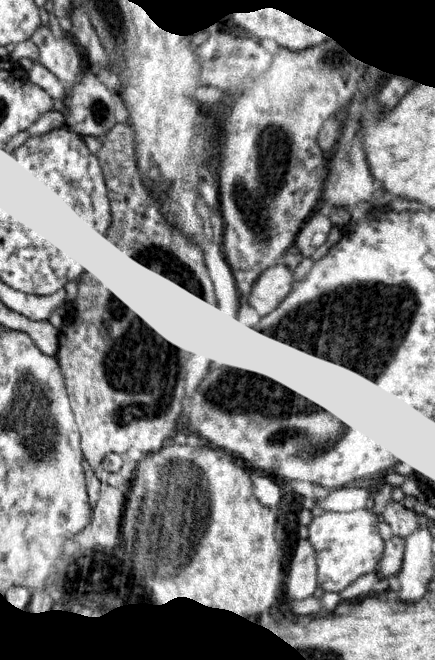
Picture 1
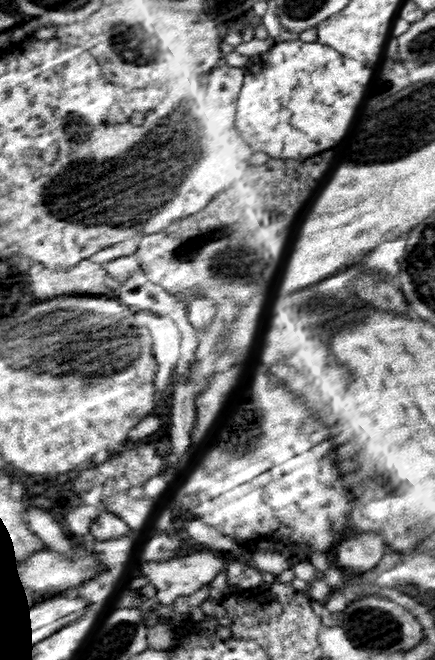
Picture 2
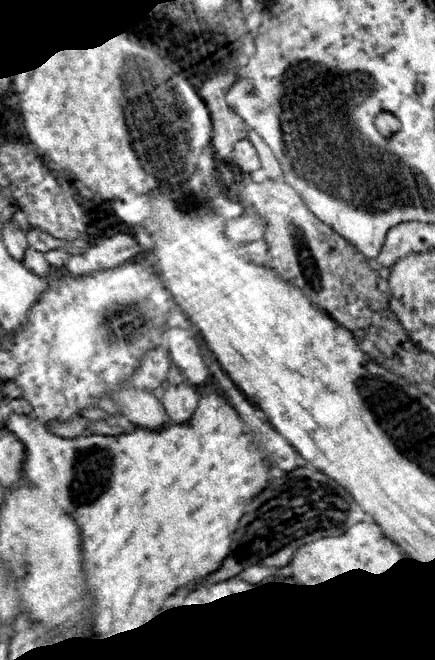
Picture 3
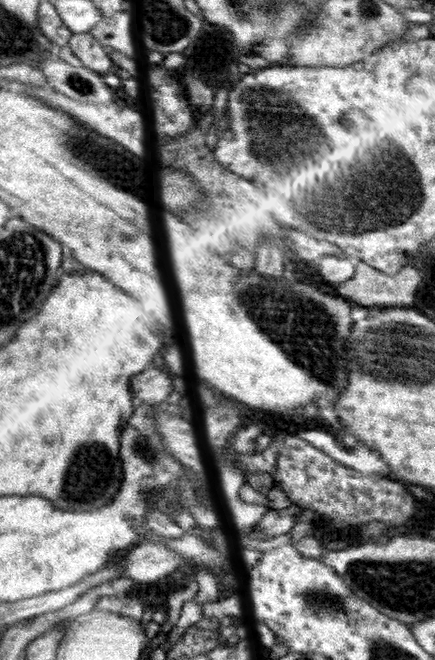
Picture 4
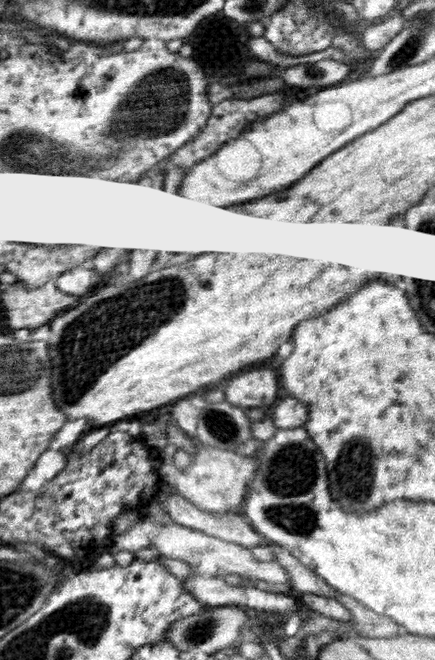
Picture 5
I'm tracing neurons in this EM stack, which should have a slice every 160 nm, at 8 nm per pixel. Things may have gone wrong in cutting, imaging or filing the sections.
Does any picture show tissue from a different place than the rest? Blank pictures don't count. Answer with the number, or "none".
none

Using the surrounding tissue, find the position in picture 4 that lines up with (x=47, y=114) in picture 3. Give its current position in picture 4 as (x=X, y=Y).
(x=425, y=460)

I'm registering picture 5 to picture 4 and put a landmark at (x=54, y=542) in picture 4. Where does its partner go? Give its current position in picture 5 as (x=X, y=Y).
(x=386, y=564)

